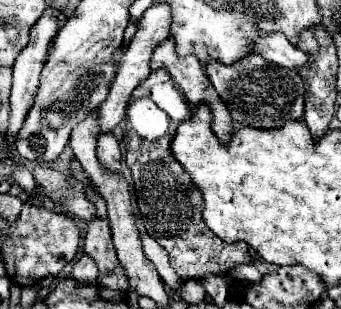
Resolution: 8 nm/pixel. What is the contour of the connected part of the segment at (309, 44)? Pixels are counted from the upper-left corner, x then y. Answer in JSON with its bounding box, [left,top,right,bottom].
[298,30,318,54]

